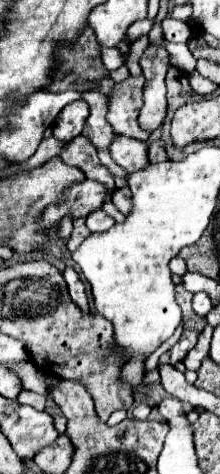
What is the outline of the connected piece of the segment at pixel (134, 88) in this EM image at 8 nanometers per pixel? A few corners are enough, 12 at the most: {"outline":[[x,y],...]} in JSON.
{"outline":[[144,76],[115,84],[107,120],[121,136],[149,140],[137,122]]}

